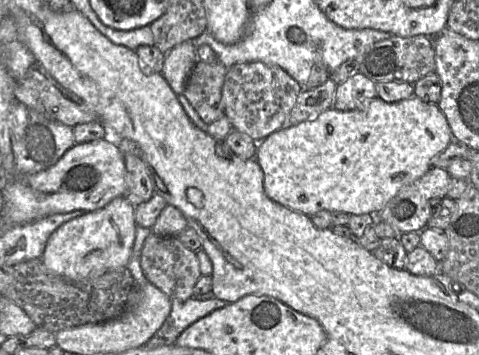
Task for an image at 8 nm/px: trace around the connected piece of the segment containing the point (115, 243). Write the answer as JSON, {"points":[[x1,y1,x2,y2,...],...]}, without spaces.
{"points":[[127,195,119,196,103,208,85,212,62,224,49,237,41,259,49,271,69,281,92,279,109,270,127,267,135,240,135,229,134,203]]}

